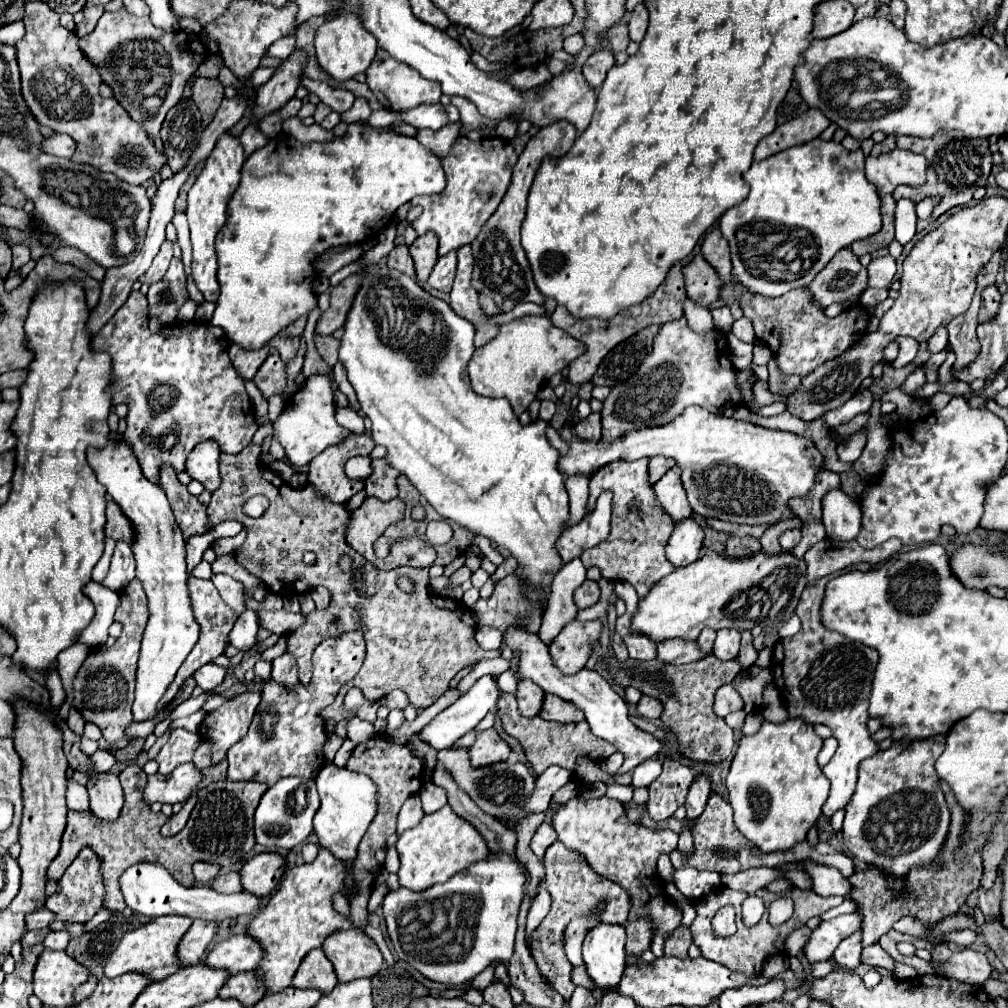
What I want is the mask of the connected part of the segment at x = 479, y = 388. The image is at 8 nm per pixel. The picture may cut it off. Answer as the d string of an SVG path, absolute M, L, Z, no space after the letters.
M522 316L502 324L498 336L484 348L478 348L468 364L470 382L476 394L488 398L506 398L516 414L528 410L536 398L538 388L550 380L552 374L566 368L584 352L584 344L556 328L546 316Z

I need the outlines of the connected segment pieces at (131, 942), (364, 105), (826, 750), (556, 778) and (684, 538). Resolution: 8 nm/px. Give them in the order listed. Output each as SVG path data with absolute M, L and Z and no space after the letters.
M160 916L156 920L150 920L144 926L136 928L134 932L126 932L124 938L120 940L118 948L106 960L104 976L114 978L114 976L128 974L128 972L136 972L136 974L148 976L152 982L172 976L174 972L180 970L176 946L180 942L180 938L186 934L186 930L190 928L190 924L192 924L192 920L186 916Z
M356 98L354 106L352 106L348 112L340 114L340 120L346 122L346 124L352 124L352 122L366 122L368 116L370 116L370 106L368 106L368 102L366 102L364 98Z
M828 738L828 740L824 740L824 746L822 746L822 752L818 754L818 764L820 766L826 766L826 762L834 756L834 752L836 752L836 746L838 746L838 742L834 740L834 738Z
M550 766L542 776L536 778L536 788L532 792L532 796L528 796L528 800L524 802L524 812L528 814L538 814L538 812L546 812L550 798L554 796L554 792L558 788L562 788L564 784L568 784L570 780L570 772L560 768L560 766Z
M686 518L684 522L676 524L668 546L666 546L666 556L668 562L674 568L682 568L686 564L692 564L698 560L698 552L702 548L702 536L704 530L698 522L694 522L692 518Z

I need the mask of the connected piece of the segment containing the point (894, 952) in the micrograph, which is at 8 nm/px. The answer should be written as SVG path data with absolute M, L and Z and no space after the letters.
M884 934L884 936L882 936L878 942L880 942L880 946L882 946L882 948L884 948L884 950L886 950L886 952L888 952L888 954L894 958L894 960L898 960L898 962L900 962L902 954L898 952L898 948L896 948L896 942L894 942L894 940L892 940L888 934Z

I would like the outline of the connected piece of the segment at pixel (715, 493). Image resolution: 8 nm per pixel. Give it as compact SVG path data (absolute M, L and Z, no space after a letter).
M690 406L664 426L632 430L612 442L604 442L604 440L588 442L576 436L568 454L560 456L558 470L568 476L574 476L574 474L592 476L598 468L616 460L630 462L630 460L652 458L652 456L674 458L676 466L680 468L680 480L684 484L684 490L686 490L686 496L694 514L702 518L720 518L720 520L736 522L736 524L776 524L780 520L794 516L788 508L788 500L792 496L808 494L810 486L814 484L814 474L818 470L814 470L814 462L809 456L810 448L812 448L810 440L800 438L792 432L762 428L746 420L734 420L722 414L710 414L708 410L700 406Z

